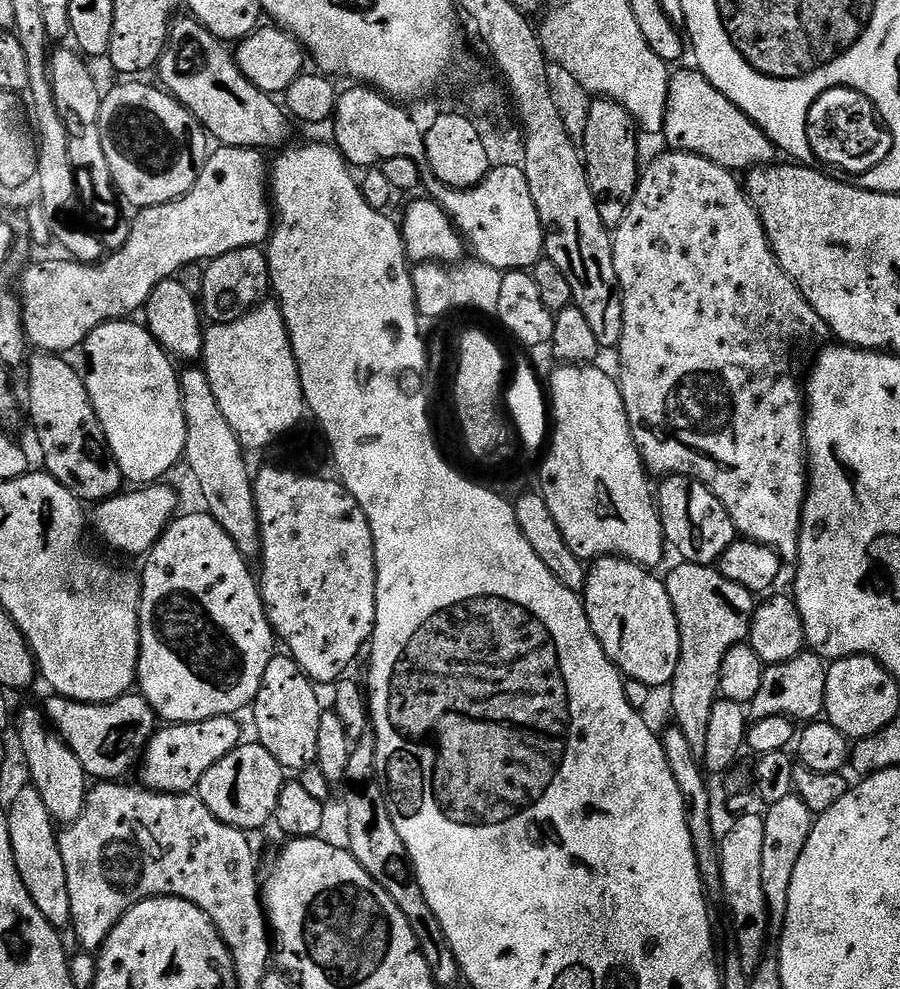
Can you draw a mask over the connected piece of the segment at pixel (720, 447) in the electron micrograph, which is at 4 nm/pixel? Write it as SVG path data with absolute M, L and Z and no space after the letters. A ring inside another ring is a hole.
M664 150L661 156L647 161L641 171L640 181L626 218L611 233L614 270L620 283L622 298L622 338L620 355L620 393L626 406L632 437L645 469L657 477L689 476L702 482L726 506L737 533L749 540L756 540L767 548L773 548L781 561L792 562L800 554L800 523L804 499L808 497L808 454L804 447L804 417L806 400L802 395L802 384L795 380L800 368L796 365L796 348L808 348L815 340L829 335L826 322L806 302L798 286L788 277L786 270L773 254L766 230L748 201L745 185L738 181L737 173L689 152Z

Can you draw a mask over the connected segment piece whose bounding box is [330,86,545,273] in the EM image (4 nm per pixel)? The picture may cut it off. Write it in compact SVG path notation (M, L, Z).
M352 86L339 93L336 97L336 111L330 121L331 139L334 146L344 155L349 165L368 168L371 164L381 166L388 159L408 158L419 167L421 189L425 195L434 201L452 220L452 226L464 238L464 243L470 249L471 255L486 266L497 268L500 272L519 272L532 270L545 255L544 227L538 218L538 206L534 206L534 198L530 198L530 186L526 182L523 168L518 166L489 167L486 178L472 188L450 188L437 178L430 170L424 158L424 132L416 129L412 116L403 103L389 98L383 92L371 86Z

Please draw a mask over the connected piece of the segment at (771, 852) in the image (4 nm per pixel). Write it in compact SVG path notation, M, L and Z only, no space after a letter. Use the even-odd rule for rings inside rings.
M793 794L782 798L782 802L767 805L763 817L766 835L762 841L762 894L766 894L769 925L779 930L784 926L786 906L792 903L790 878L794 878L794 866L798 866L798 858L802 858L806 838L810 838L814 814L800 796Z

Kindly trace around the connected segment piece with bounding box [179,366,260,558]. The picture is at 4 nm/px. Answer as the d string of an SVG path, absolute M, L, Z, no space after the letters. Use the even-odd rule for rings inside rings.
M188 366L179 373L182 410L186 414L186 450L183 463L188 464L196 484L200 487L203 507L214 517L218 526L230 534L234 546L245 558L260 555L260 523L256 514L256 499L252 494L253 477L248 476L248 464L244 461L246 449L240 445L230 422L218 410L218 398L210 390L210 378L203 367Z

